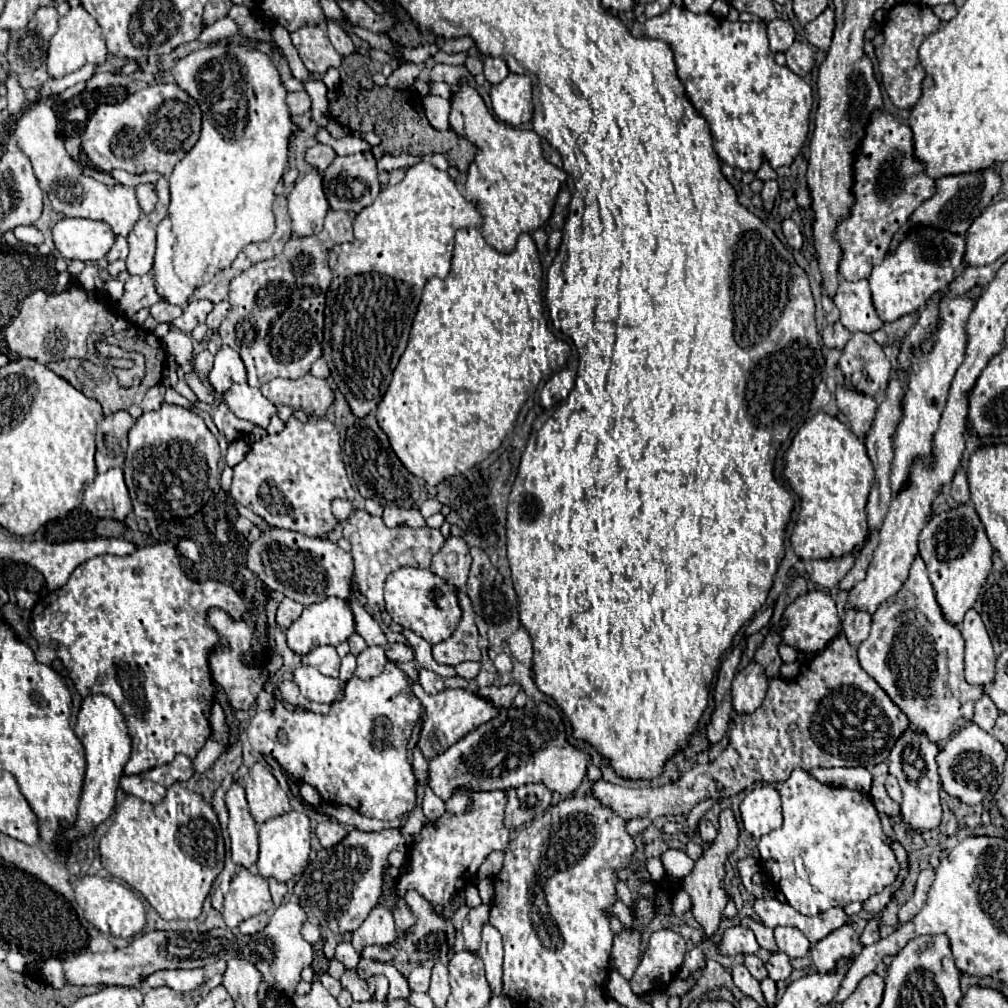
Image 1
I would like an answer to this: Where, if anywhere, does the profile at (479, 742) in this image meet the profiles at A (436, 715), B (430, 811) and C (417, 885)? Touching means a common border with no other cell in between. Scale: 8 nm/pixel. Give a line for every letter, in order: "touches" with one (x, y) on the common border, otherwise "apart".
A: touches (465, 735)
B: touches (433, 790)
C: touches (485, 790)

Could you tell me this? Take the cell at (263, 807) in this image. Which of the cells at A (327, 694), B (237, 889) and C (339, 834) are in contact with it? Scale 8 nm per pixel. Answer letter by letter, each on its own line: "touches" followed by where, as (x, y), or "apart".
A: apart
B: apart
C: apart

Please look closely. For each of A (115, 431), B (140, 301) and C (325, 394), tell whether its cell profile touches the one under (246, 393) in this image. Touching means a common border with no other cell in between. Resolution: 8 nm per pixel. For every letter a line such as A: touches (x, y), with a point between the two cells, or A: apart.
A: apart
B: apart
C: touches (266, 397)

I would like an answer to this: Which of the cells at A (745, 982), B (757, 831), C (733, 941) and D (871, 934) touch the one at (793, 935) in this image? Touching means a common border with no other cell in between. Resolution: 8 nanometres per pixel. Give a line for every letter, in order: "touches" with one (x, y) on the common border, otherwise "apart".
A: apart
B: apart
C: apart
D: apart

